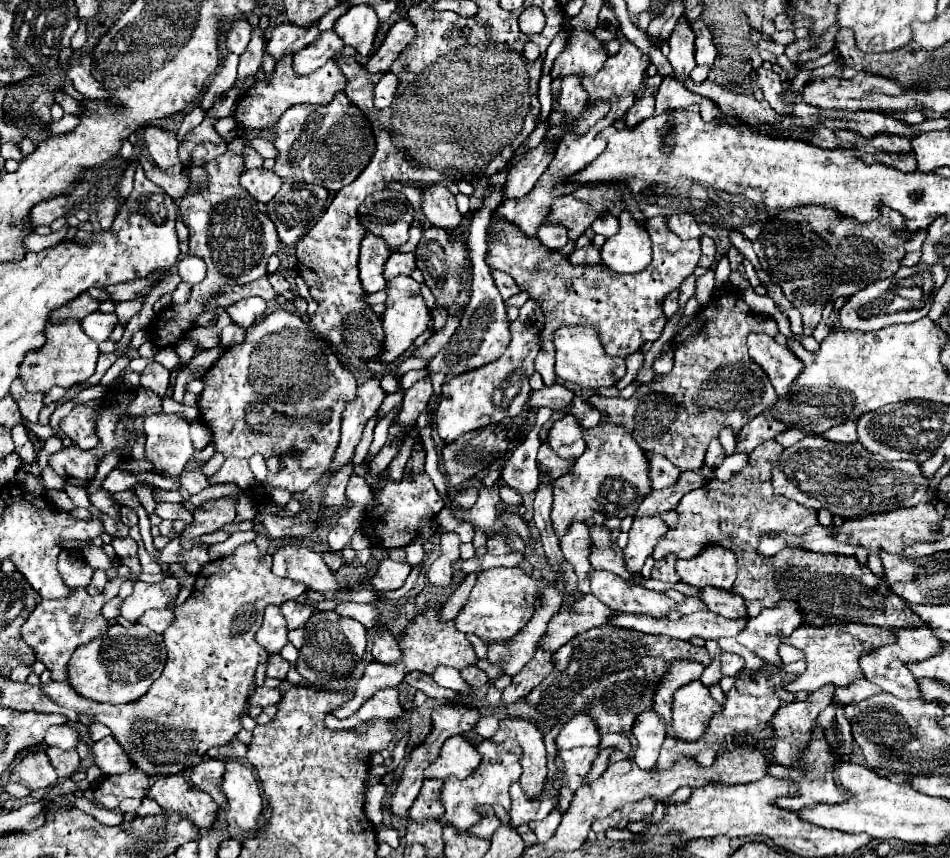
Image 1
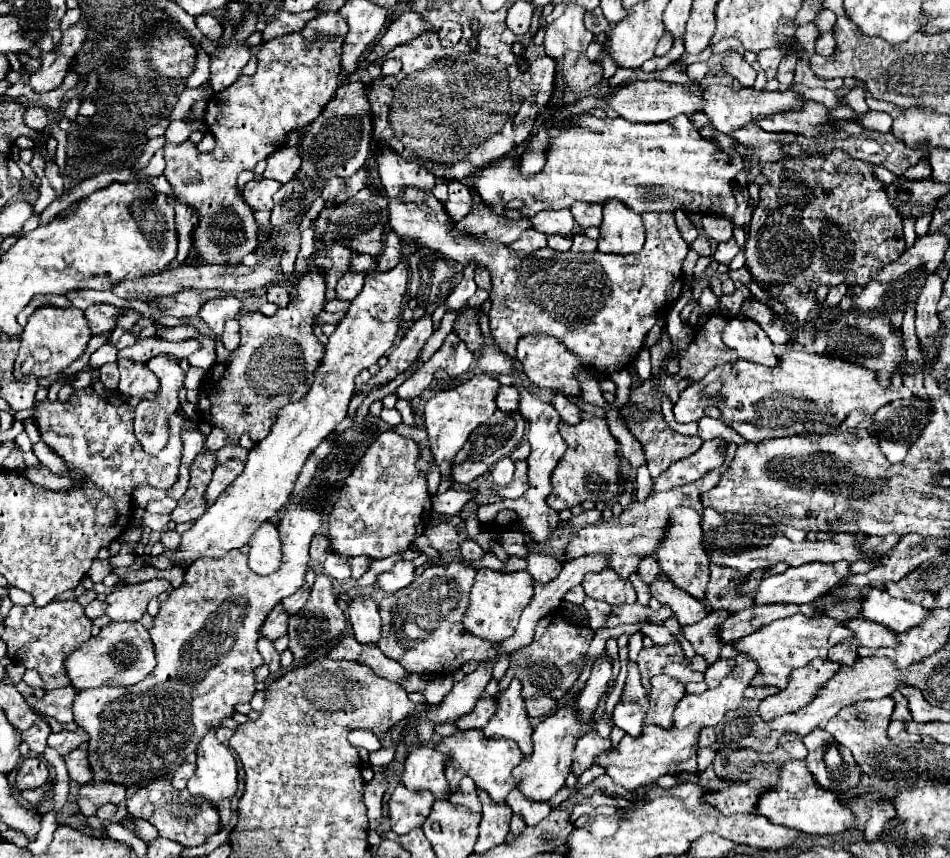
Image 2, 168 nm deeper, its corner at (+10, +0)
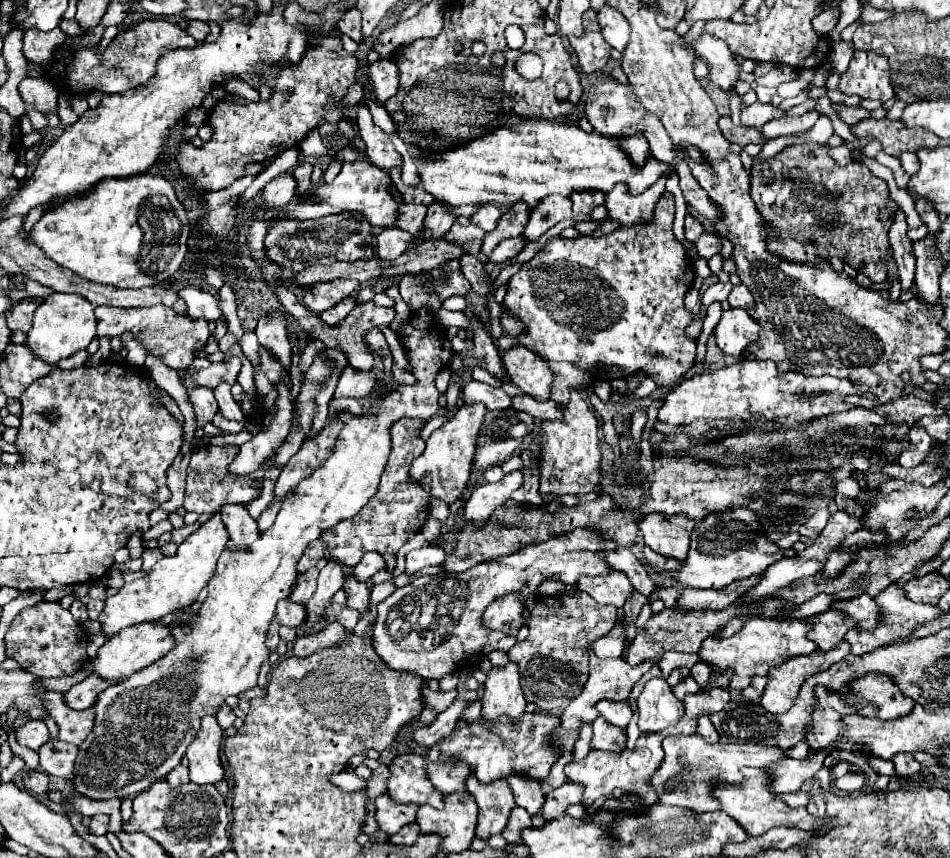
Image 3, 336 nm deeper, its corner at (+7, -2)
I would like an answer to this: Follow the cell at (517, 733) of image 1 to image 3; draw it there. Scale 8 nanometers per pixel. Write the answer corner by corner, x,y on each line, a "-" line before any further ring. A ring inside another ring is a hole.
509,661
505,667
491,667
483,689
481,703
485,719
497,719
503,713
513,719
521,719
525,713
525,697
515,663

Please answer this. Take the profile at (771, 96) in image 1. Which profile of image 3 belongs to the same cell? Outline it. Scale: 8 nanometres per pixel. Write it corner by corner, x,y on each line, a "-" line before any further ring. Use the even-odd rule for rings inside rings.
703,31
701,37
693,43
693,51
709,65
709,77
717,87
729,91
737,83
741,69
735,63
733,53
729,51
729,47
725,47
725,43
721,43
721,39

